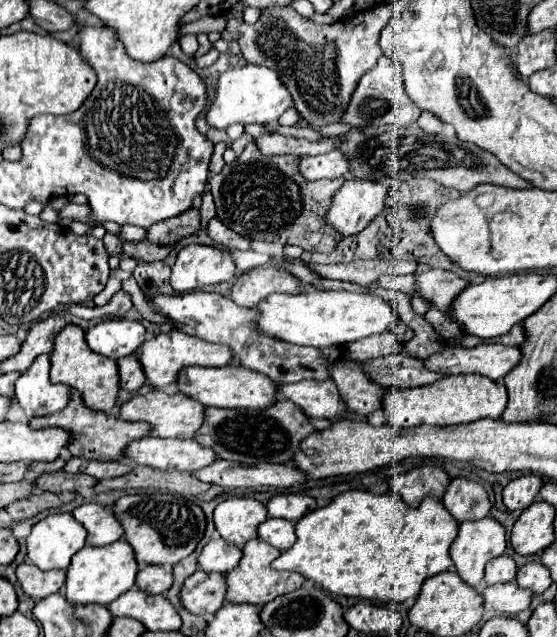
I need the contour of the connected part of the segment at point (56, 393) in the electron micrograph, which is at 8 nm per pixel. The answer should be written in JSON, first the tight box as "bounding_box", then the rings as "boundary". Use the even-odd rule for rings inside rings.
{"bounding_box":[16,355,68,419],"boundary":[[[40,355],[16,381],[16,401],[24,409],[26,419],[58,413],[68,405],[68,385],[50,383],[50,355]]]}

